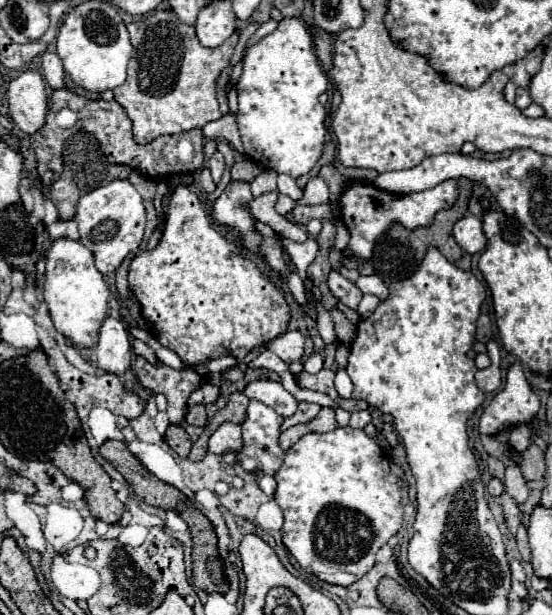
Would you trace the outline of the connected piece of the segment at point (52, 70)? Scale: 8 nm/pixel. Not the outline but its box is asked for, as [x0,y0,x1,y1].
[41,51,65,89]

